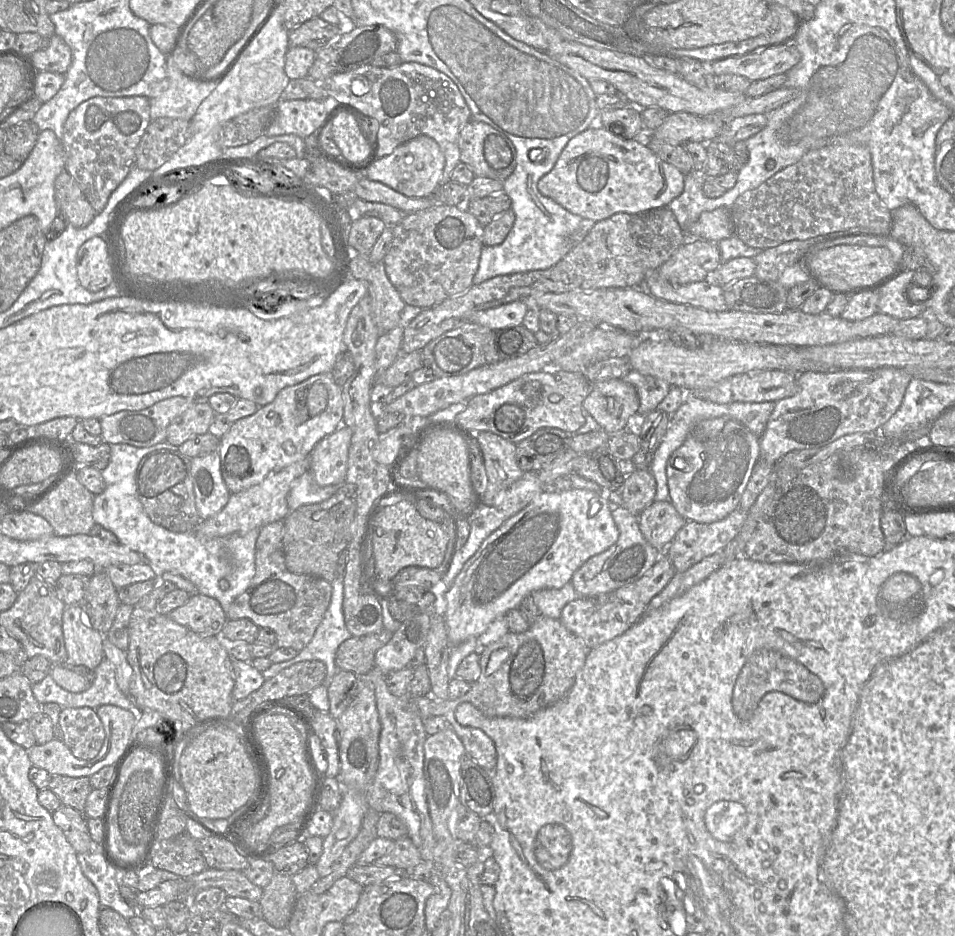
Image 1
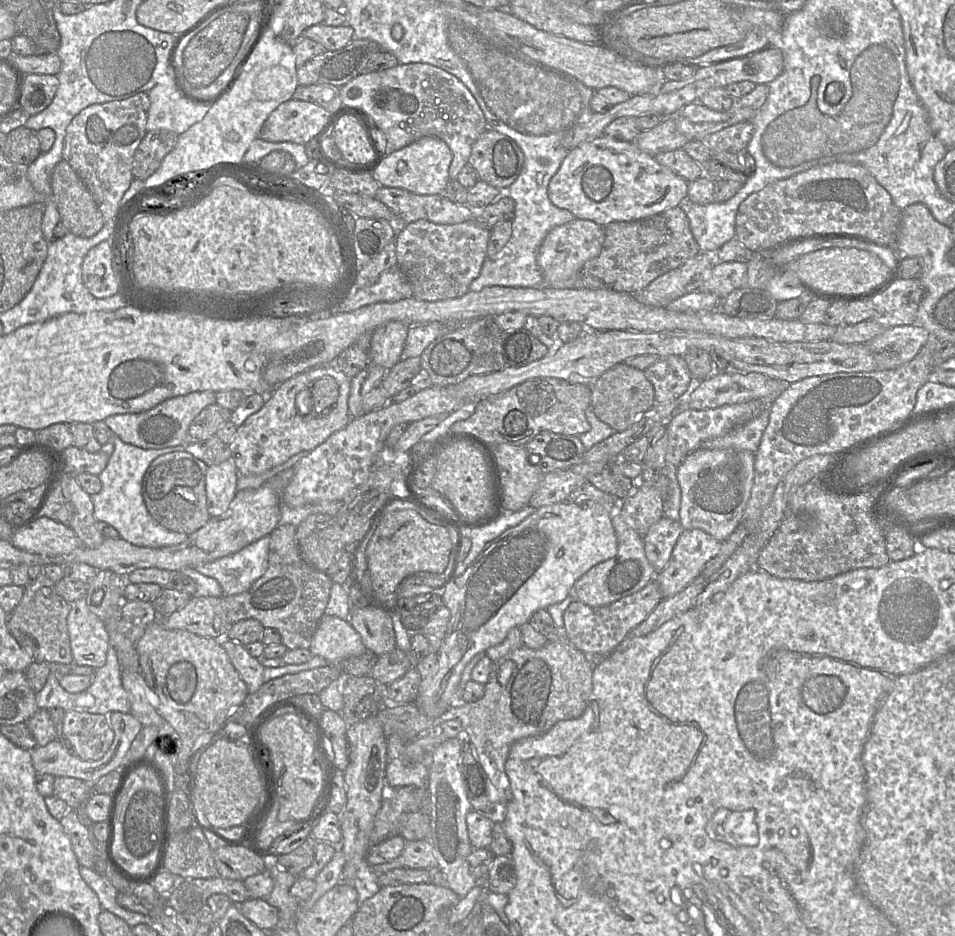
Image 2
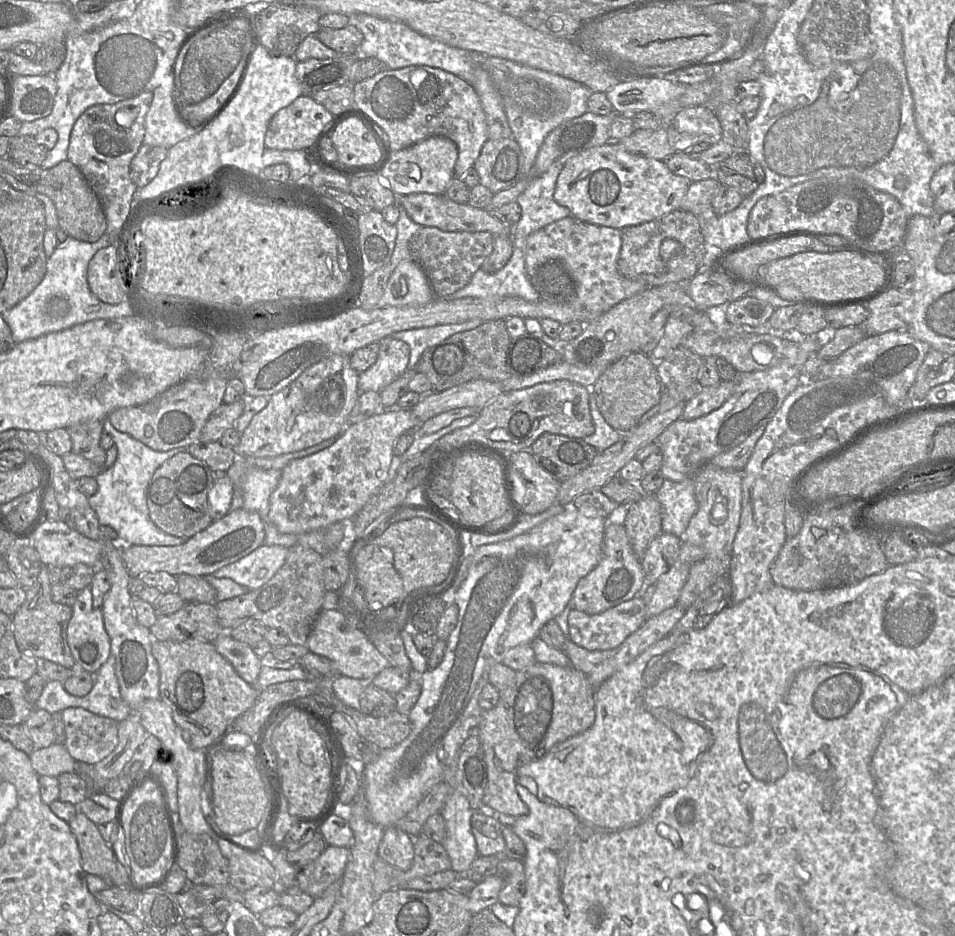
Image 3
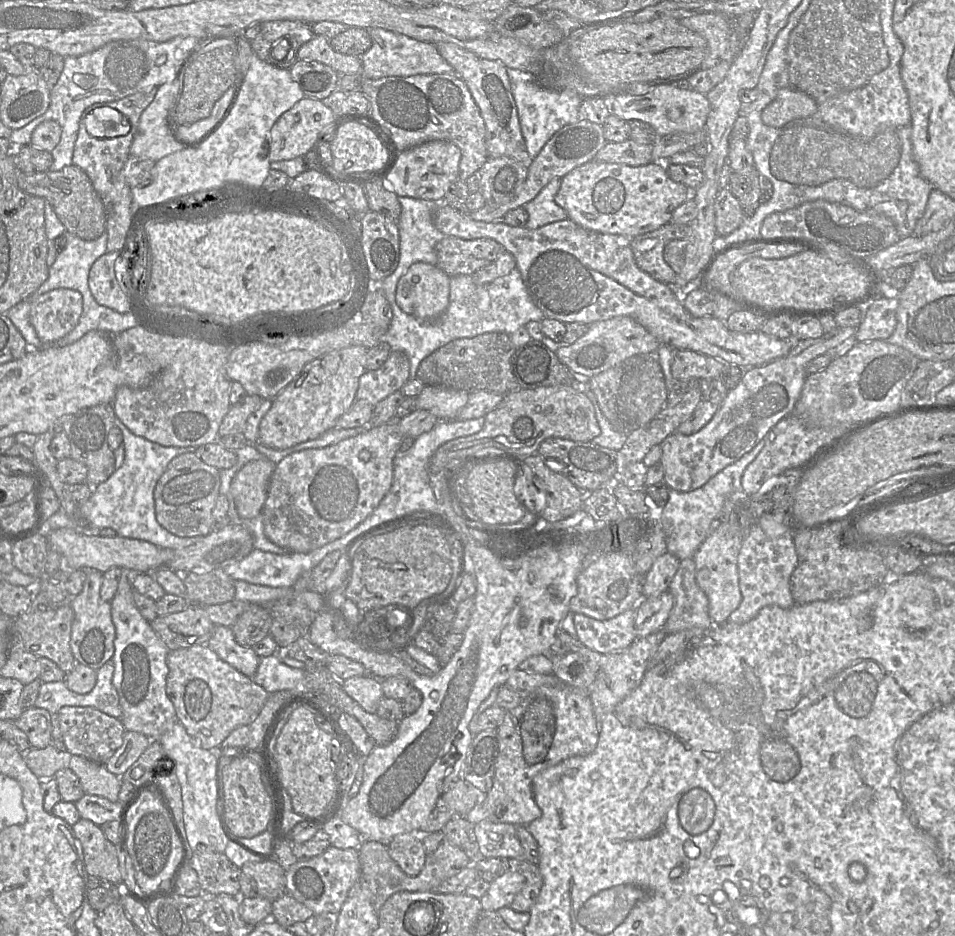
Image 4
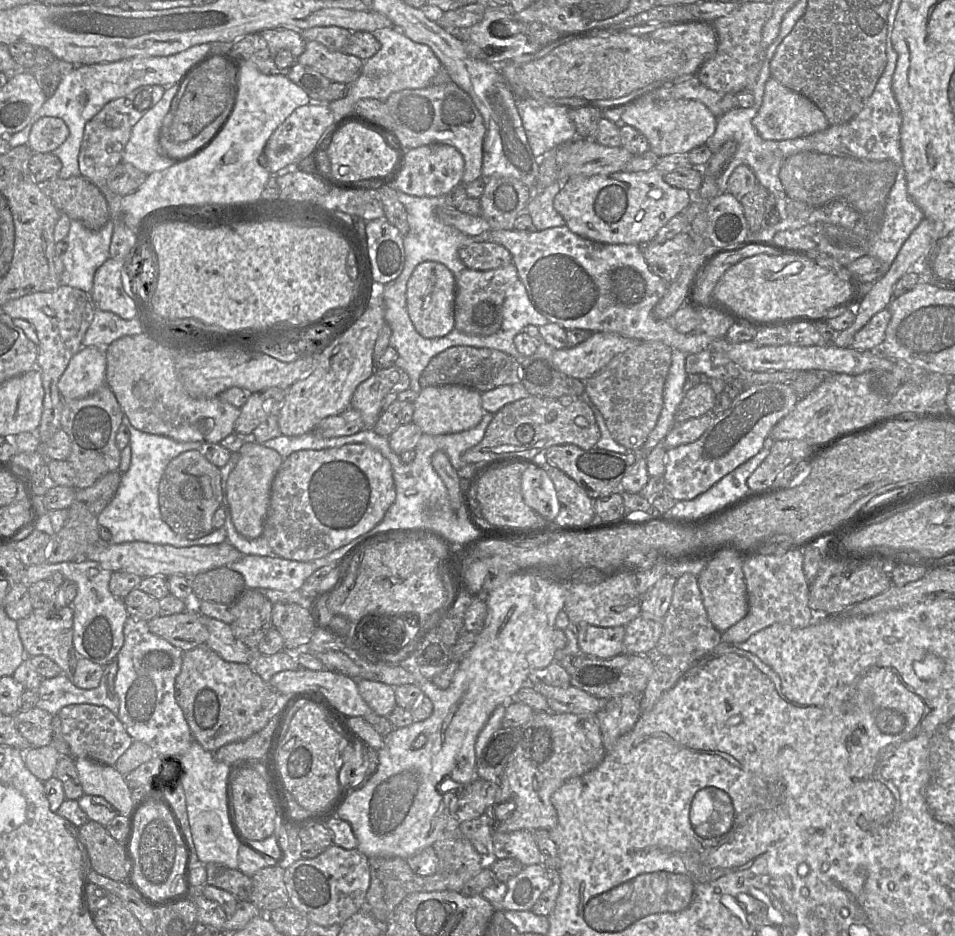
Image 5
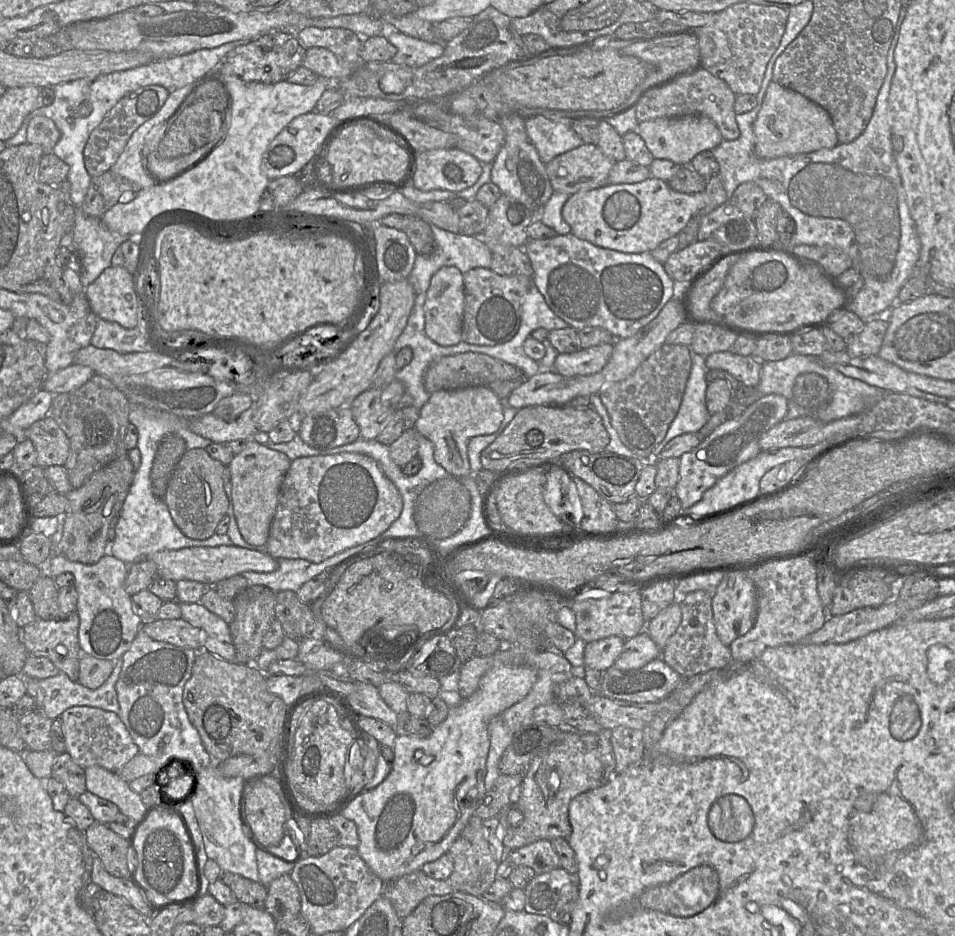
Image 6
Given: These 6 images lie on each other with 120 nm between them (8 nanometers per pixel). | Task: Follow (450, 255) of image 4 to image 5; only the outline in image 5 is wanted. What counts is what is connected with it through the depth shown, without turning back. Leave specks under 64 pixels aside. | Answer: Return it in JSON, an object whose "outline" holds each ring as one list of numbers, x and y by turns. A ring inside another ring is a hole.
{"outline":[[491,241,471,243,459,250,459,257,466,268,473,270,492,270,513,263,509,250]]}

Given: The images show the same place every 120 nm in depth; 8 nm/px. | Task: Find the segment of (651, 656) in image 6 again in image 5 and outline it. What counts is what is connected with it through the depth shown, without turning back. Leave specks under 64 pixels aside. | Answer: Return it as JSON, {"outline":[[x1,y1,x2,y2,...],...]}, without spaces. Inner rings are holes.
{"outline":[[637,616,626,626,623,654,647,655,663,632,663,622]]}

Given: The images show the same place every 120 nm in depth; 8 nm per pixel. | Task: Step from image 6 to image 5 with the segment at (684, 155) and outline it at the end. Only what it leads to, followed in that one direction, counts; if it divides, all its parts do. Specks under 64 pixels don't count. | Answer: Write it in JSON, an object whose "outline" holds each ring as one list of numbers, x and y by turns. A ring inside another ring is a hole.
{"outline":[[646,100,625,105,621,123,634,127,648,140,650,150,657,156,688,154,692,149,706,144,716,131,718,118,707,106,696,100]]}

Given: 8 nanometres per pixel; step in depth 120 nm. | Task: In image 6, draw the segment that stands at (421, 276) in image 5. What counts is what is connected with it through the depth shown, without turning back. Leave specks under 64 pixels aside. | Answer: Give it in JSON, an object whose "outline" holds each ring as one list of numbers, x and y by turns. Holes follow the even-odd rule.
{"outline":[[455,266,441,267,430,280,424,302,426,335,441,346,452,346,462,341,464,304,463,273]]}

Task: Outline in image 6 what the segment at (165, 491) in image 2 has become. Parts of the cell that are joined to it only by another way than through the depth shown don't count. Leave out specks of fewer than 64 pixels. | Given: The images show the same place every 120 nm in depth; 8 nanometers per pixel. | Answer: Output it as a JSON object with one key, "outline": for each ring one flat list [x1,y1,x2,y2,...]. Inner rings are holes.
{"outline":[[205,449,187,450,177,463,169,480,164,502,180,531,196,540,210,538,218,523,227,515,228,499,224,490,226,466,212,458]]}

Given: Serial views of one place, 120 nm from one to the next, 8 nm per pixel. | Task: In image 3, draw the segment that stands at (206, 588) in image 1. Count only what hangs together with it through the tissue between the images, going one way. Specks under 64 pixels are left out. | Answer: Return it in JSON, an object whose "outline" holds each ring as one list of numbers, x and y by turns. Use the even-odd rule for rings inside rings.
{"outline":[[109,418,103,420,103,429,113,438,118,447,115,463,98,474,97,492,89,497,89,504,95,511,99,525,108,525,118,534,119,545,177,546,188,538,170,535,158,528,151,520,147,505,147,487,156,471,167,459,180,452,188,452,182,446,168,451,156,451,126,433,118,431],[263,543,248,555,216,570,212,575,229,578,250,590,265,584,283,565,288,549]]}

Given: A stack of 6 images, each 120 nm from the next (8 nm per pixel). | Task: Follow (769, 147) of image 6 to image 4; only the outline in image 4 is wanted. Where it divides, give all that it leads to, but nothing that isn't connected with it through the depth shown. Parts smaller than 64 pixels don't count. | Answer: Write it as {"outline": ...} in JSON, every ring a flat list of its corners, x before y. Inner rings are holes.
{"outline":[[795,88,779,89,775,99,762,111,765,125,780,128,790,121,813,116,818,104,813,98]]}

